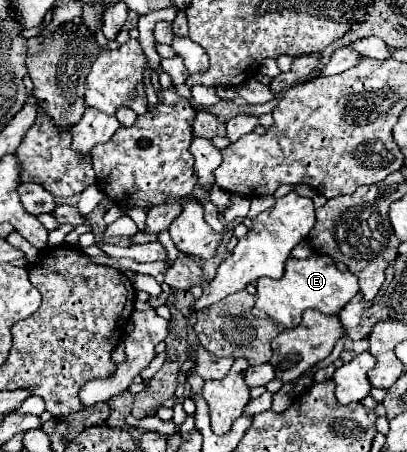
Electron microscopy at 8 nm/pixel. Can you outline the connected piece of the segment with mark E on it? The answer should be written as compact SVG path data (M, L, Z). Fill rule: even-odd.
M313 254L305 260L289 258L285 264L285 274L279 280L259 278L257 280L257 308L263 310L269 318L273 318L283 328L295 328L301 322L301 314L307 308L319 310L323 314L337 314L357 292L359 284L351 272L339 272L331 256Z

